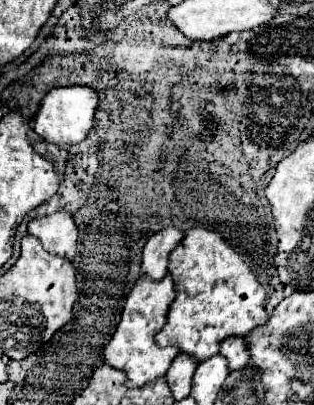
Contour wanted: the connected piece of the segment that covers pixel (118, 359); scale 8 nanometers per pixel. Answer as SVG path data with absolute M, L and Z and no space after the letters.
M167 272L167 276L161 280L153 280L145 274L139 276L137 282L133 284L131 292L125 298L121 324L117 326L111 342L105 346L103 358L111 366L127 372L127 386L131 386L131 388L139 388L139 386L143 386L143 384L147 384L159 376L165 376L173 358L179 352L177 346L165 346L163 348L155 342L155 334L165 324L165 310L169 310L169 302L173 302L173 296L175 296L173 278Z

